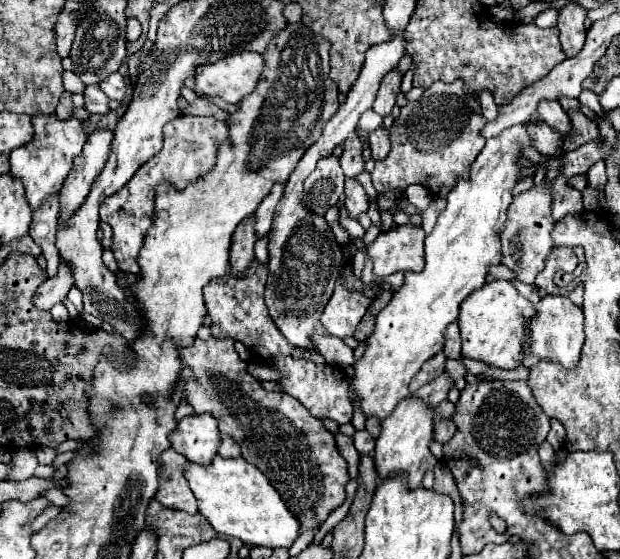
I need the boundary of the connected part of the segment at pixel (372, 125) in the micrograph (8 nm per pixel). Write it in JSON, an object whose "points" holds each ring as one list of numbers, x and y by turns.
{"points":[[367,109,359,119,357,135,359,135,359,139,361,139,361,143,363,144,363,158,365,161,371,158,371,148,368,142,369,133,375,131,381,123,383,123,383,117,379,113,375,113,373,109]]}

